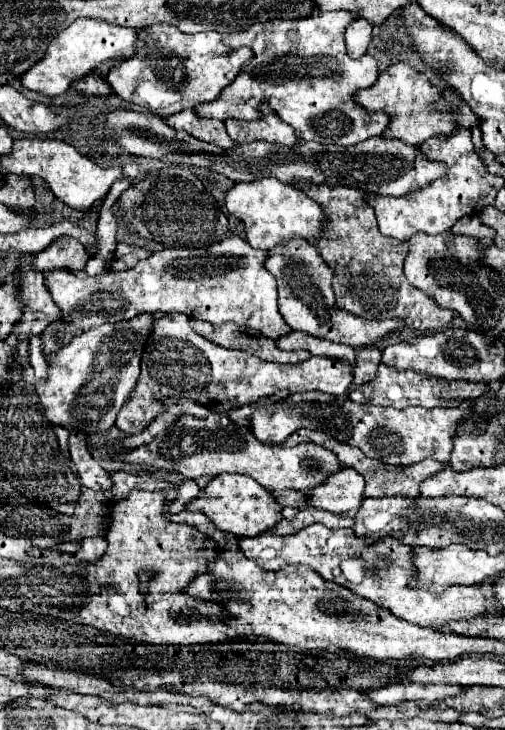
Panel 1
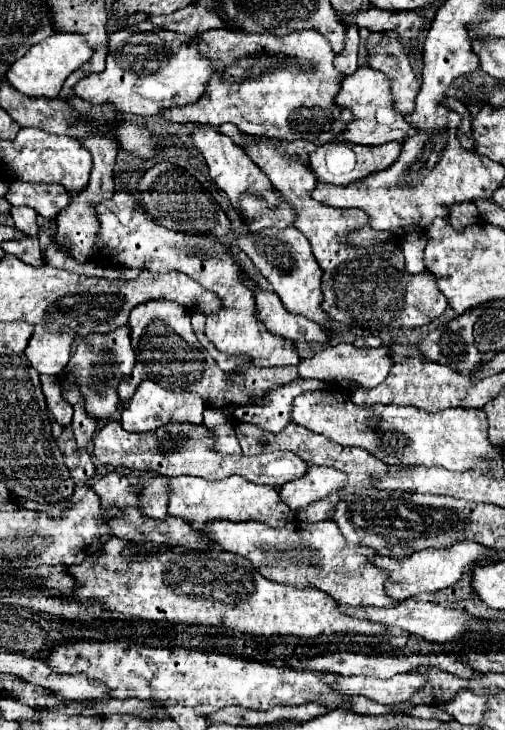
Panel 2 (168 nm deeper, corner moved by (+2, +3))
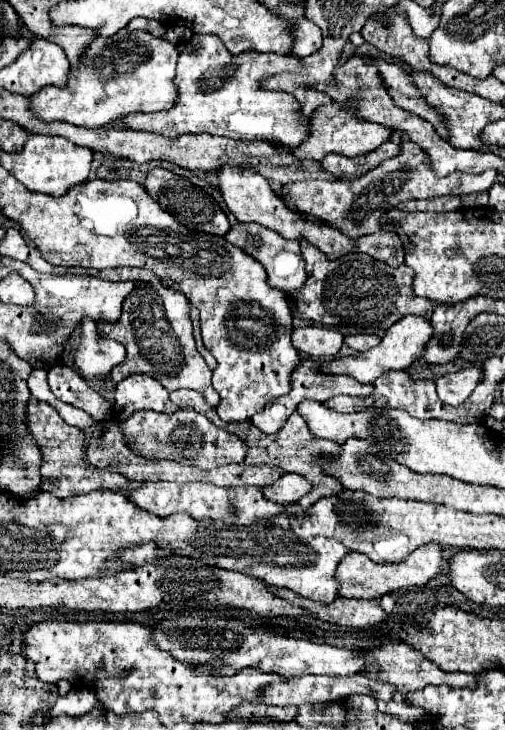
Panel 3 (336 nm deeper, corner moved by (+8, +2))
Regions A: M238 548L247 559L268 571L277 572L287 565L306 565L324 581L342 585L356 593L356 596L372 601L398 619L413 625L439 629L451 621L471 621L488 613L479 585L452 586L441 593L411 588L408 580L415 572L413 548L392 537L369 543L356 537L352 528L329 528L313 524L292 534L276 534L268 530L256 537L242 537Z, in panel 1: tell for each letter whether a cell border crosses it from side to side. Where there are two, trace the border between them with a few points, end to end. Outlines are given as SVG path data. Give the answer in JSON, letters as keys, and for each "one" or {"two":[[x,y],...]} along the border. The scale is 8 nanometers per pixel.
{"A":"one"}

